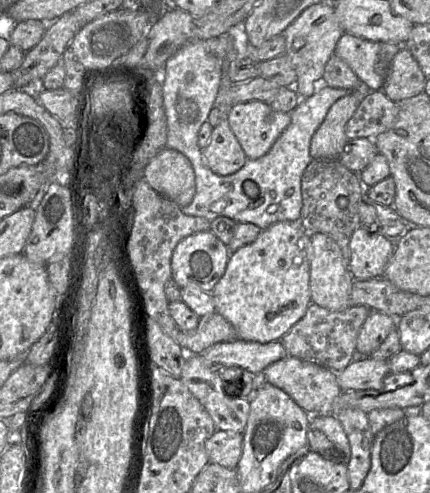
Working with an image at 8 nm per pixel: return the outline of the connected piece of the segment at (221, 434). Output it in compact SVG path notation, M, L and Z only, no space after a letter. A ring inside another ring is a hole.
M216 430L205 442L210 463L236 469L242 454L243 433Z

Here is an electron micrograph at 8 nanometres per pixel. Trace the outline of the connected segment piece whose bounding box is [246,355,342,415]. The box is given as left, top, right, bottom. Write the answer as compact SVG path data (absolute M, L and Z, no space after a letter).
M287 355L255 374L252 389L246 399L252 401L261 386L270 383L285 391L308 414L329 414L326 413L327 408L342 393L337 375L337 372L322 365Z

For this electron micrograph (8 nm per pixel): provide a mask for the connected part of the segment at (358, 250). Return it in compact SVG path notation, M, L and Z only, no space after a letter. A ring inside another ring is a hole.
M358 227L351 236L349 271L357 280L383 277L392 258L395 241Z

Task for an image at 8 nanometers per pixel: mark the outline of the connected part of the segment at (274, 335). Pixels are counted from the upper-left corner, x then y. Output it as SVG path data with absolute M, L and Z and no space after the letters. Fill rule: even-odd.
M277 222L262 230L255 241L230 254L225 273L211 292L215 312L232 324L239 339L281 341L311 303L311 258L310 236L298 222Z

